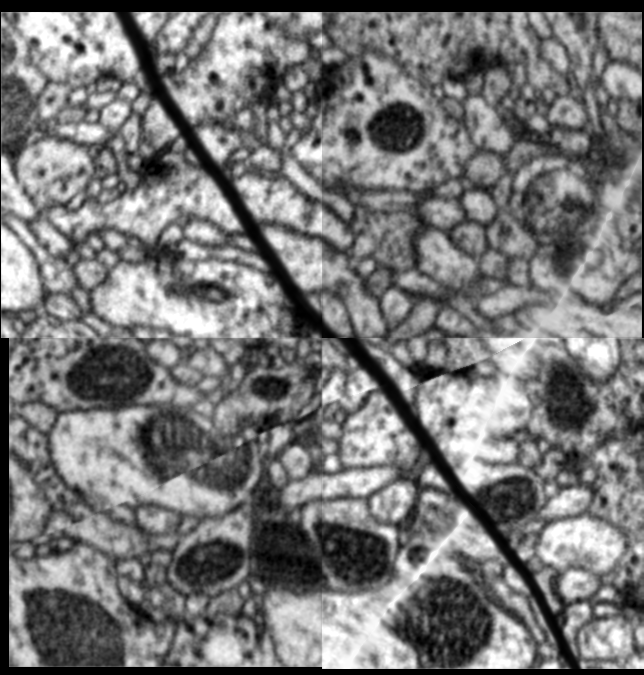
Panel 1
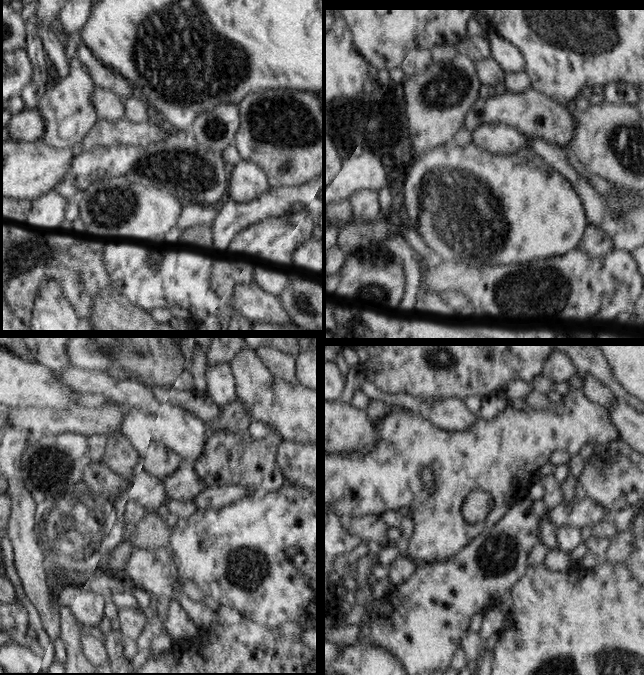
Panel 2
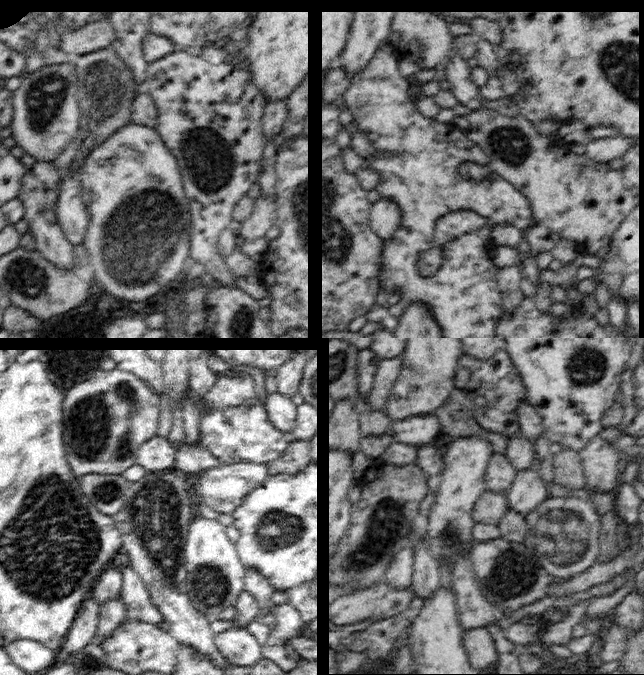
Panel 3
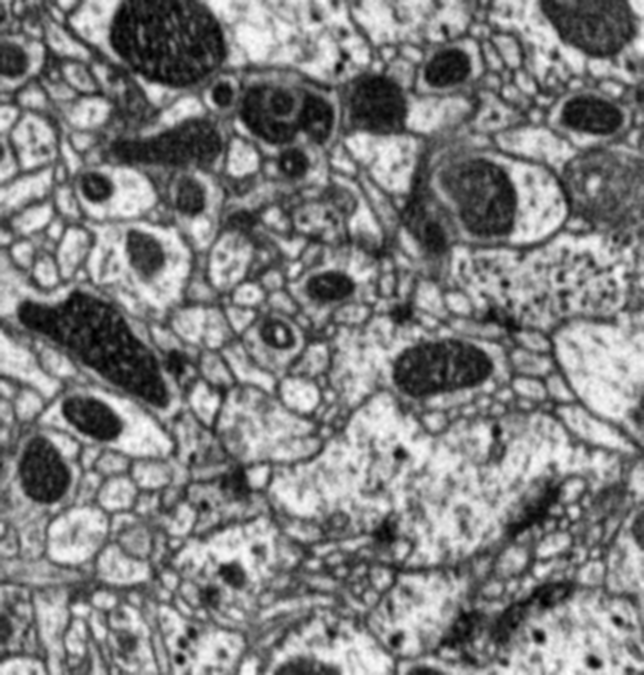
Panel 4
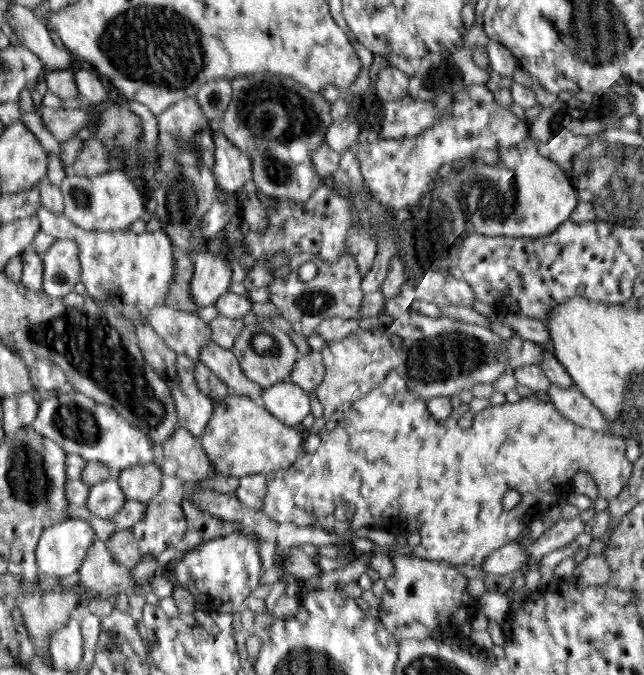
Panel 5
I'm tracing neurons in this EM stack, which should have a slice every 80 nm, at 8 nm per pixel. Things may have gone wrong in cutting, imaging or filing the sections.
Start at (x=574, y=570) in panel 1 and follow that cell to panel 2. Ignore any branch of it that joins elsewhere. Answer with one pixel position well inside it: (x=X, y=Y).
(x=28, y=127)

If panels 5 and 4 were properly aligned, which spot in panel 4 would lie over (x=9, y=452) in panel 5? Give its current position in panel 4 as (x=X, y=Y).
(x=16, y=442)

